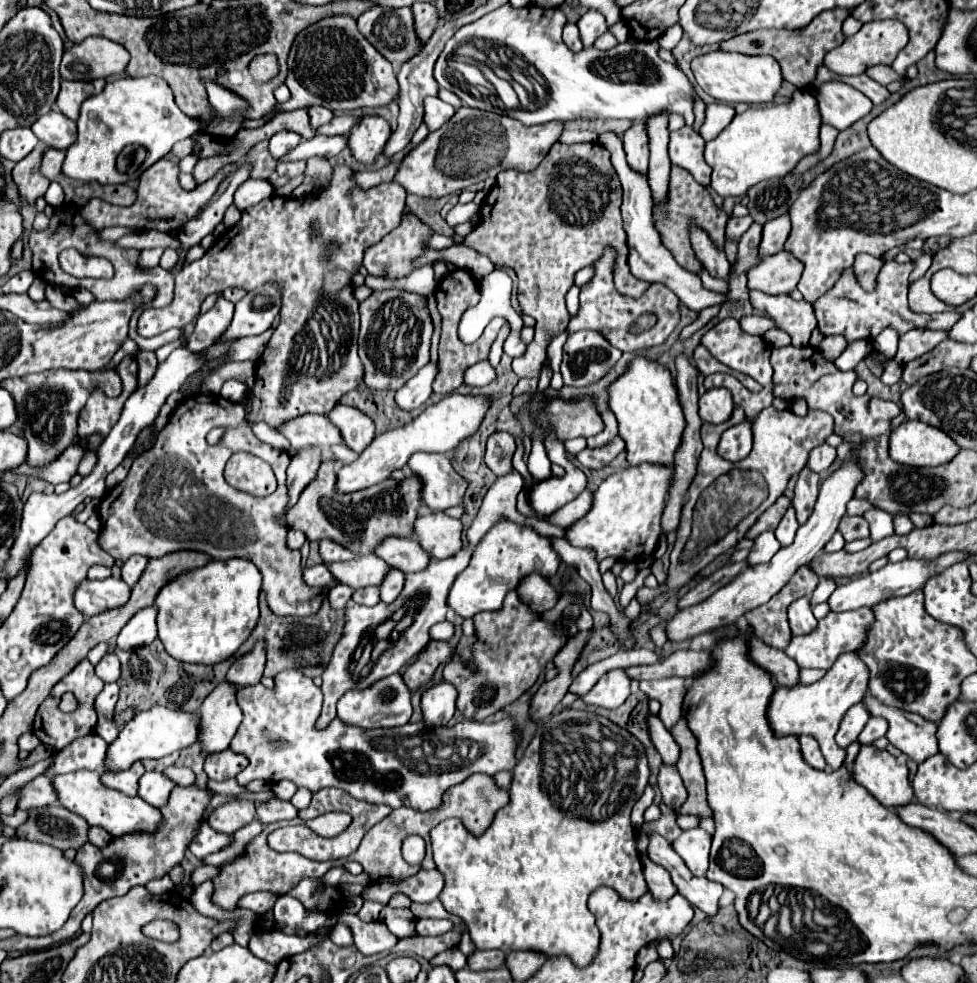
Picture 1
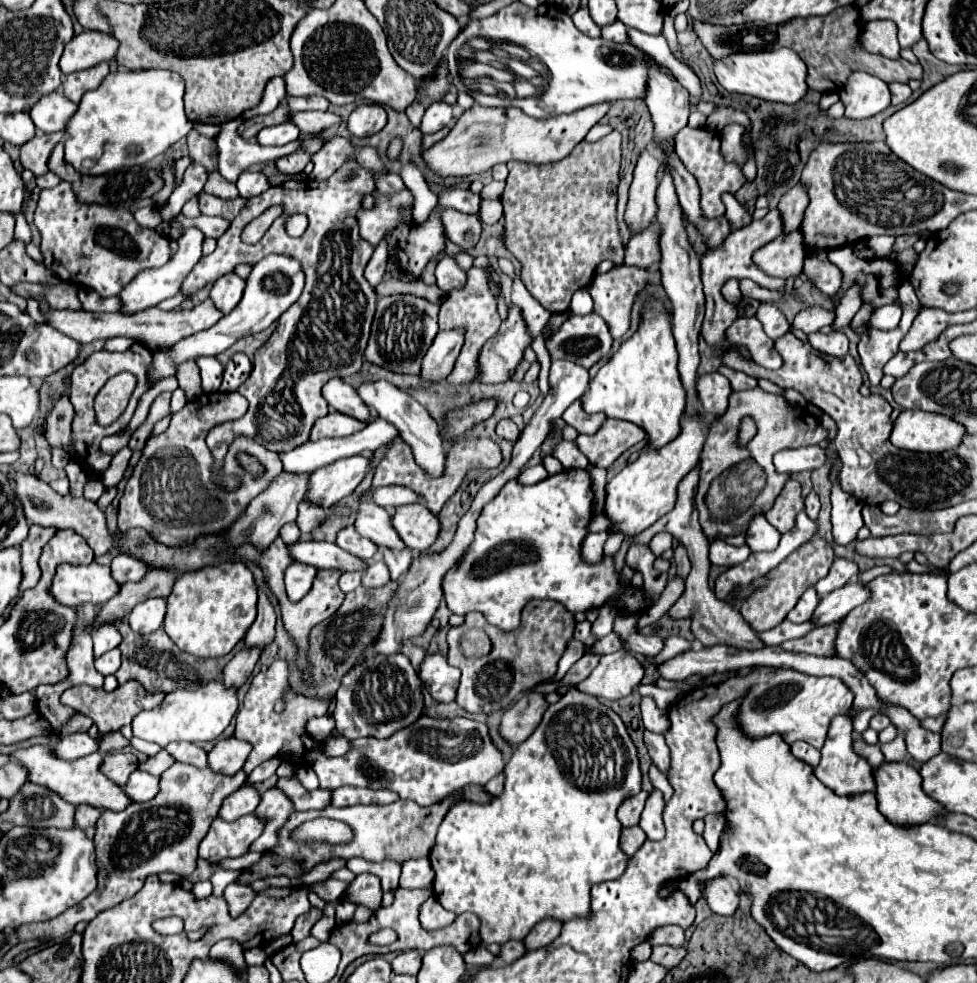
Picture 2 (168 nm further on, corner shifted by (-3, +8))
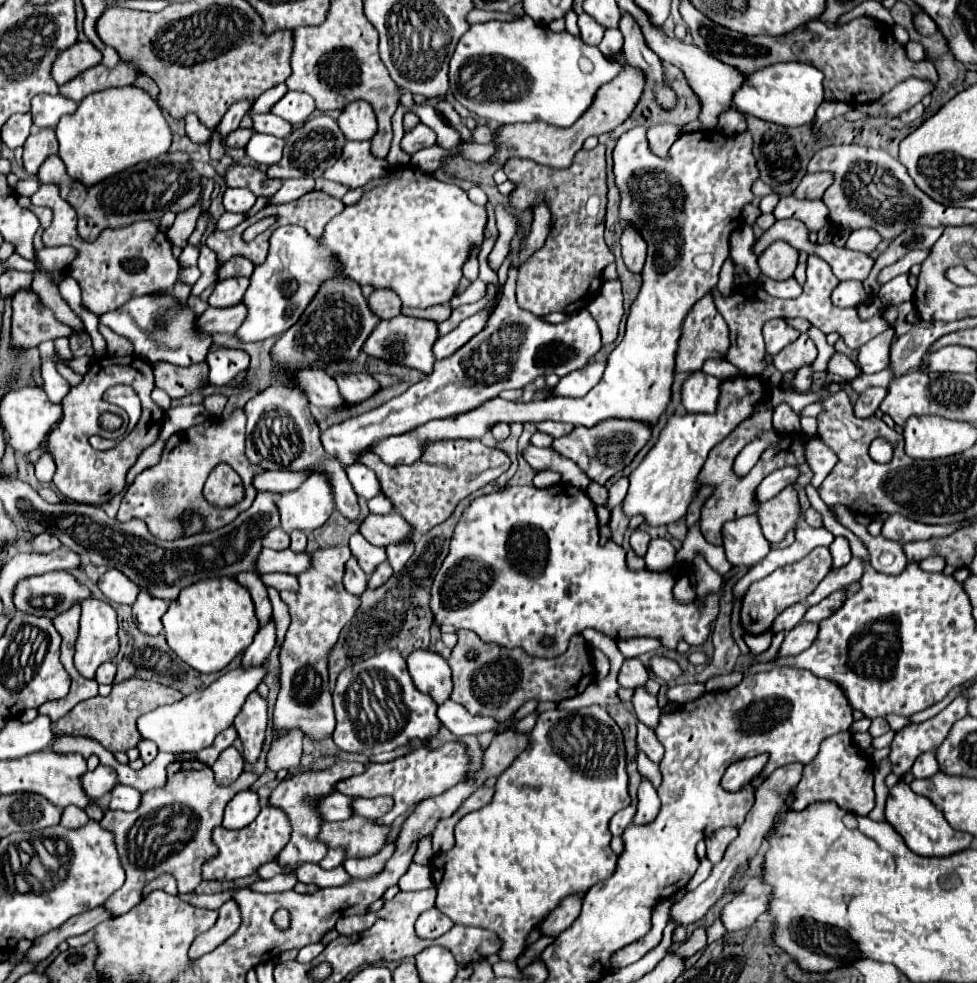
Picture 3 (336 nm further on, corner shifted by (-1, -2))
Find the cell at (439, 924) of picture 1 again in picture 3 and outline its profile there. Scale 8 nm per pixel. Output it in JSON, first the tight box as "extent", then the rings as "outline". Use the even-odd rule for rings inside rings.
{"extent":[415,908,453,938],"outline":[[[429,908],[425,910],[417,922],[415,922],[415,932],[421,936],[421,938],[439,938],[443,936],[447,930],[453,928],[453,922],[443,916],[437,908]]]}

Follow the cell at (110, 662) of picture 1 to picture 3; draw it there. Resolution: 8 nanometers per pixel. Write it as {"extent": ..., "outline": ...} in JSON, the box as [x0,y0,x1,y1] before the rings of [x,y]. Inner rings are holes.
{"extent":[95,662,117,684],"outline":[[[103,662],[95,674],[95,680],[99,684],[113,684],[115,680],[115,672],[117,672],[117,666],[113,662]]]}

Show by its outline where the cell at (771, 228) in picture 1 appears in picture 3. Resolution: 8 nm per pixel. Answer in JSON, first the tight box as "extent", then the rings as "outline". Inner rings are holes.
{"extent":[793,172,831,200],"outline":[[[829,172],[805,174],[805,178],[801,180],[801,184],[793,192],[793,196],[799,198],[799,200],[805,200],[805,198],[807,200],[819,200],[829,184],[831,184],[831,174]]]}

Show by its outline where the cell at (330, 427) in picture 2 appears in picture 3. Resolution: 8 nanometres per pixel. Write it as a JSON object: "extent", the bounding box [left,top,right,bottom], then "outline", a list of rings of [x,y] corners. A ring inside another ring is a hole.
{"extent":[321,262,603,466],"outline":[[[512,262],[501,290],[499,306],[491,316],[489,324],[459,352],[455,352],[455,356],[437,360],[433,372],[425,380],[409,386],[401,396],[361,416],[329,426],[321,434],[323,448],[341,464],[349,466],[355,462],[355,456],[359,452],[367,450],[377,440],[409,432],[419,424],[425,424],[435,418],[447,418],[469,412],[479,404],[499,396],[499,392],[503,390],[523,388],[537,376],[567,376],[573,370],[585,368],[603,346],[601,332],[593,316],[587,310],[581,310],[561,324],[547,324],[535,314],[519,308],[515,293],[517,276],[518,268]]]}

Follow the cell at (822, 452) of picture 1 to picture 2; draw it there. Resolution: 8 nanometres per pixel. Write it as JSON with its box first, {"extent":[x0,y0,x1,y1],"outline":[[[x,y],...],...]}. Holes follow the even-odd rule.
{"extent":[773,446,825,474],"outline":[[[821,446],[809,448],[795,448],[795,450],[781,450],[773,458],[775,470],[779,474],[795,474],[803,470],[821,468],[825,462],[825,450]]]}

